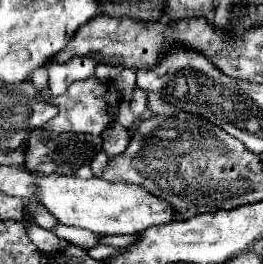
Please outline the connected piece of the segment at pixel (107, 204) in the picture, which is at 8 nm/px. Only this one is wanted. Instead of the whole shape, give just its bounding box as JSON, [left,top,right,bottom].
[38,175,176,235]

